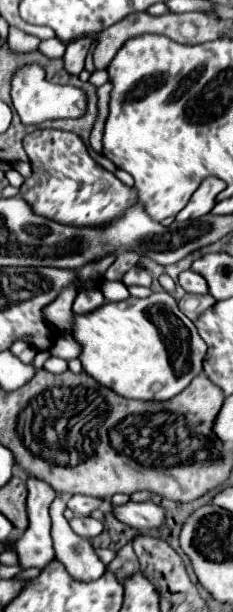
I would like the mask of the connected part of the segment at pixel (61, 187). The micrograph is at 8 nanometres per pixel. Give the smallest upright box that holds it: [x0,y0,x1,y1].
[20,130,136,226]

